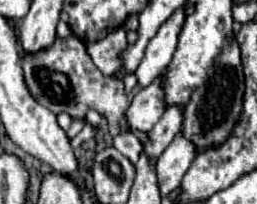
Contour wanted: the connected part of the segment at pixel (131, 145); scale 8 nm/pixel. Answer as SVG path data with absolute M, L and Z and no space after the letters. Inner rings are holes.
M70 36L66 40L54 42L50 50L42 50L42 54L24 54L22 52L22 68L26 84L32 92L32 96L42 102L46 108L50 108L54 114L68 112L70 116L84 116L88 108L96 108L106 118L109 131L112 136L112 146L122 152L132 164L138 162L142 154L140 140L122 129L120 120L124 118L124 112L128 110L130 102L124 94L124 84L120 80L106 78L90 60L90 56L84 50L84 42L76 36Z

